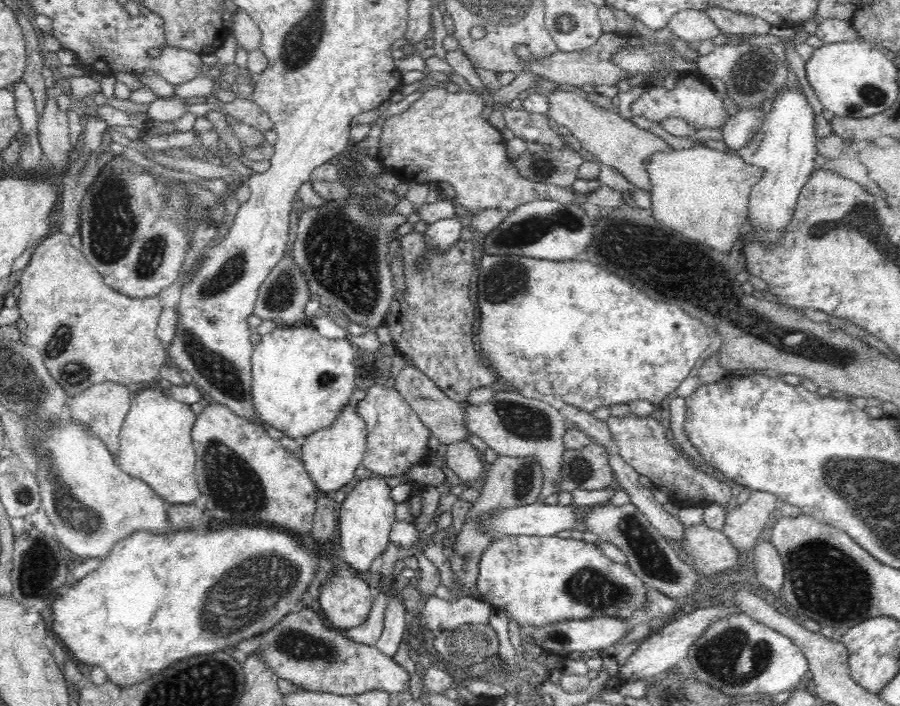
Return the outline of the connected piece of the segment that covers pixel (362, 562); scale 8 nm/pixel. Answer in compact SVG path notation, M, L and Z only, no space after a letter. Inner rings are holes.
M371 472L371 477L364 478L356 484L338 510L341 557L357 575L365 576L376 557L384 553L391 542L389 534L392 524L396 522L395 508L397 504L390 497L392 489L387 486L385 481L385 476Z

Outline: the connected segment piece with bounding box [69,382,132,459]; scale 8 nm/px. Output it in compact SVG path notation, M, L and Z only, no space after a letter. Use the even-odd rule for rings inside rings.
M102 382L92 385L80 394L75 394L69 401L70 420L80 426L87 426L91 434L95 434L116 459L120 446L120 431L130 408L132 392L128 391L126 384L115 382Z

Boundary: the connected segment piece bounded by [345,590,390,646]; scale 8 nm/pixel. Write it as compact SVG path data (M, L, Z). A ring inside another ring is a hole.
M379 590L379 594L374 598L370 614L368 614L365 622L358 627L346 630L346 636L354 642L359 642L366 646L375 646L379 636L382 634L382 630L384 630L384 612L386 612L389 598L384 591Z

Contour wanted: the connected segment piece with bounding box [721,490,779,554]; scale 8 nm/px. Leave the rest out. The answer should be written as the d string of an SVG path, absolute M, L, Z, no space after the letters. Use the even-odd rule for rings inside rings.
M752 490L746 503L740 506L733 505L727 511L721 532L730 538L733 546L736 546L741 554L749 553L756 540L765 533L770 515L777 513L778 500L776 494Z

